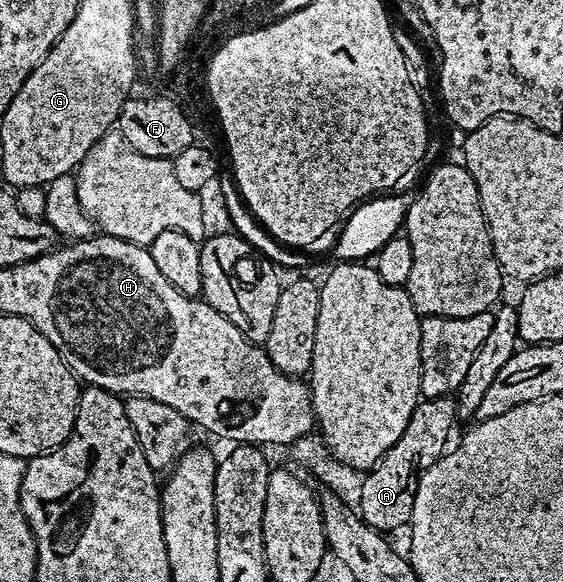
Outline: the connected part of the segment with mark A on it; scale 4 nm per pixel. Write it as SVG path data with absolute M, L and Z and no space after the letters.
M454 396L420 400L409 423L405 423L401 439L397 439L397 443L393 443L393 447L381 455L373 468L363 473L361 503L357 508L363 522L384 535L390 534L390 529L399 529L402 525L404 528L410 522L417 483L426 469L433 467L433 463L437 463L448 452L447 440L451 437L455 421L457 422L457 406Z

